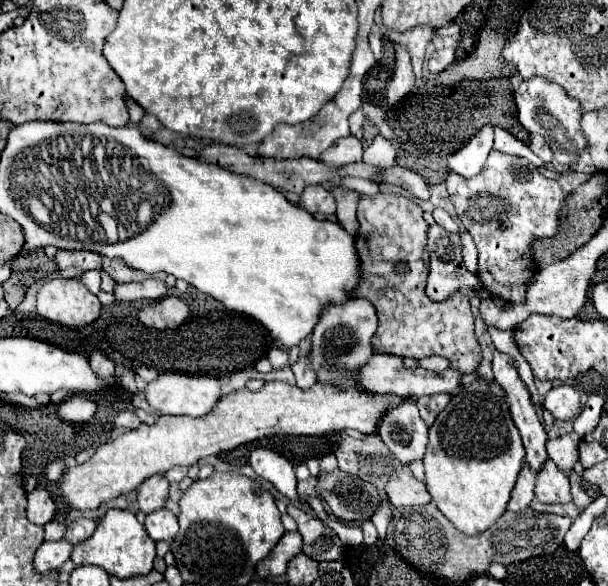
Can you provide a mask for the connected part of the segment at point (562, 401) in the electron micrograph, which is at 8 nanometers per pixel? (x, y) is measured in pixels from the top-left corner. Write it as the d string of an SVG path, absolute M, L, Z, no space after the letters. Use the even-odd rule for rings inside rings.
M562 384L562 386L552 388L546 394L546 398L542 400L542 406L556 420L574 420L580 414L580 396L572 386Z

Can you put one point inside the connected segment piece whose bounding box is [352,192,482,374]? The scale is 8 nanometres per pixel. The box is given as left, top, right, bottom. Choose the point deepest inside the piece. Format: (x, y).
(394, 265)

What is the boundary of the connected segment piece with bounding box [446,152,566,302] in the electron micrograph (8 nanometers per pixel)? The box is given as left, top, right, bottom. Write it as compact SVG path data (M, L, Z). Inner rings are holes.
M490 152L480 174L466 180L450 170L446 186L458 218L478 248L478 276L486 292L504 296L508 302L524 300L524 292L536 272L536 262L530 256L532 240L558 232L558 212L566 200L560 184L540 174L524 158Z

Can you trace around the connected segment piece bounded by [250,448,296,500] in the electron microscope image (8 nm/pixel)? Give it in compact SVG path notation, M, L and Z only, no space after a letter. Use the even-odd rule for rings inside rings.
M252 450L250 454L250 466L252 470L274 484L274 488L288 496L290 500L296 500L296 476L294 466L280 454L272 450Z

